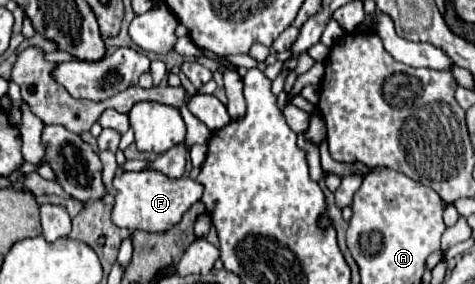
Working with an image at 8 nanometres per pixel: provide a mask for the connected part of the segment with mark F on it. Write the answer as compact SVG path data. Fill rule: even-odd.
M122 172L114 178L114 208L112 222L118 228L146 230L146 232L166 232L182 220L182 214L200 200L202 186L188 178L168 178L160 172Z

